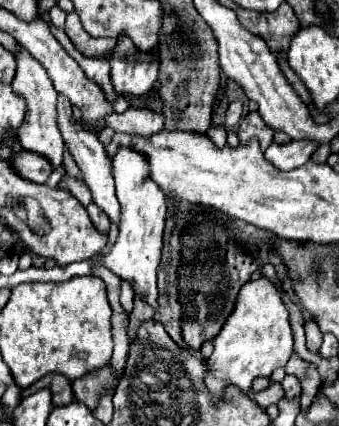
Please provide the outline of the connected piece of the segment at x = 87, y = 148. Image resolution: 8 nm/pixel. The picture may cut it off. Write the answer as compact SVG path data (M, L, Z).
M58 98L58 128L62 132L62 138L64 138L70 154L72 154L72 158L76 160L76 164L78 164L82 176L84 176L86 186L92 192L94 204L110 218L112 224L120 226L120 206L118 206L118 198L114 194L114 178L112 178L112 166L110 166L108 152L104 150L104 146L102 146L102 142L98 140L96 134L92 134L90 130L74 124L72 112L70 112L70 106L68 106L66 98Z

